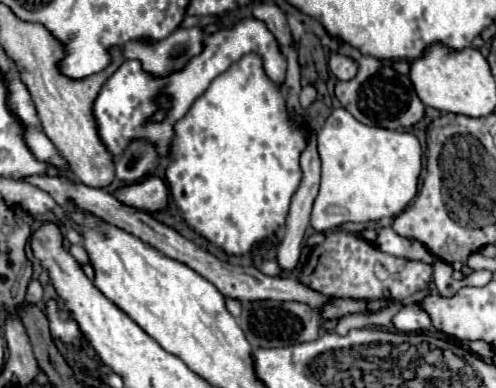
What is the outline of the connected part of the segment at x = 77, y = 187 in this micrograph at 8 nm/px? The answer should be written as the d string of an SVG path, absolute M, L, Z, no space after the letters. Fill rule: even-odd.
M37 176L37 178L25 178L27 182L35 184L37 188L49 192L57 204L65 206L69 202L77 204L79 208L91 212L91 214L97 214L99 218L107 220L109 224L113 226L119 226L131 234L135 234L137 238L141 238L143 242L147 242L149 246L161 250L165 256L173 258L173 260L179 260L183 262L185 266L189 266L191 270L195 270L197 274L201 274L203 278L207 278L209 282L213 282L221 294L225 298L233 298L233 300L241 300L241 302L255 302L255 300L297 300L297 302L305 302L309 304L311 308L315 310L321 310L321 316L323 318L341 318L345 314L355 314L355 312L365 312L365 310L379 310L383 308L387 302L385 300L377 300L377 302L357 302L357 300L327 300L325 296L317 294L315 290L309 290L305 284L297 282L295 278L271 278L271 276L265 276L261 274L255 266L235 266L235 264L229 264L225 260L219 260L217 256L213 256L211 252L199 248L197 244L193 244L191 240L183 238L179 232L175 232L173 228L157 222L155 218L151 218L149 214L145 214L143 210L137 210L133 206L127 206L123 202L119 202L113 194L109 194L107 190L99 190L99 188L89 188L85 184L79 184L79 182L73 182L73 180L67 180L63 176Z

